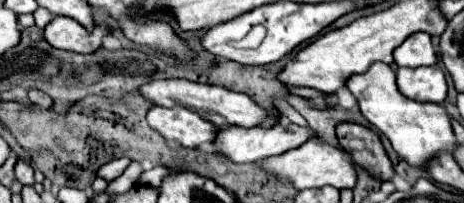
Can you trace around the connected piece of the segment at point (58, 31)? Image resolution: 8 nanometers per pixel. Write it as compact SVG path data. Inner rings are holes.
M53 17L45 27L45 39L57 49L69 49L77 53L93 53L101 47L101 39L107 35L107 27L95 25L93 31L87 31L81 23L71 21L71 17Z

